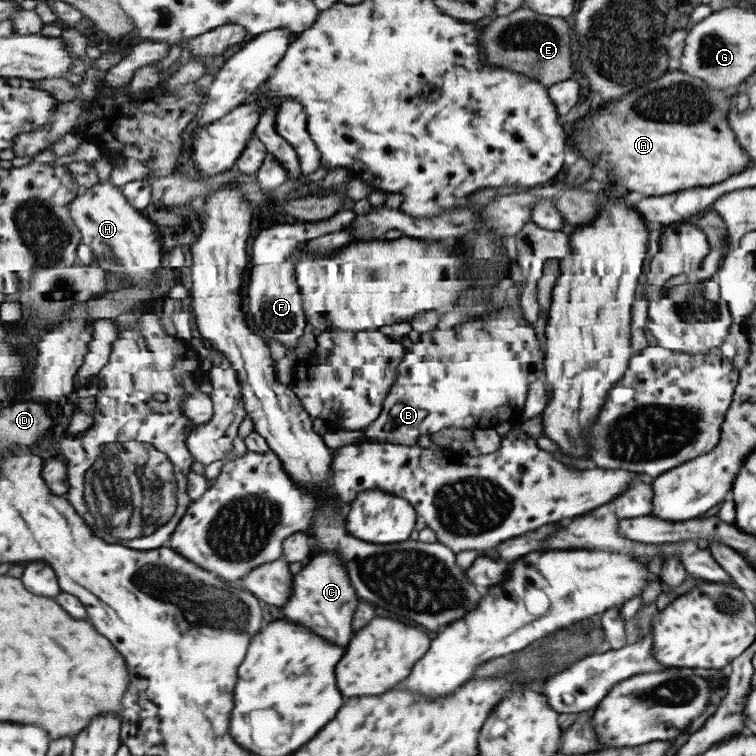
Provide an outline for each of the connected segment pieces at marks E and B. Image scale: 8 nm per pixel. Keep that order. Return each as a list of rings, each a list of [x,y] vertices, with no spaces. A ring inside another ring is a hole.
[[[526,6],[507,16],[493,18],[481,34],[481,46],[487,61],[509,71],[521,73],[548,87],[573,78],[573,51],[571,51],[571,26],[564,18],[535,12]]]
[[[505,305],[485,320],[422,333],[421,339],[412,344],[398,368],[398,382],[384,402],[382,415],[364,431],[366,441],[415,446],[420,444],[421,436],[426,438],[443,428],[473,431],[493,429],[505,421],[517,423],[523,420],[532,382],[546,376],[546,351],[541,350],[537,330],[525,318],[519,317],[519,313],[523,314],[521,307]]]

